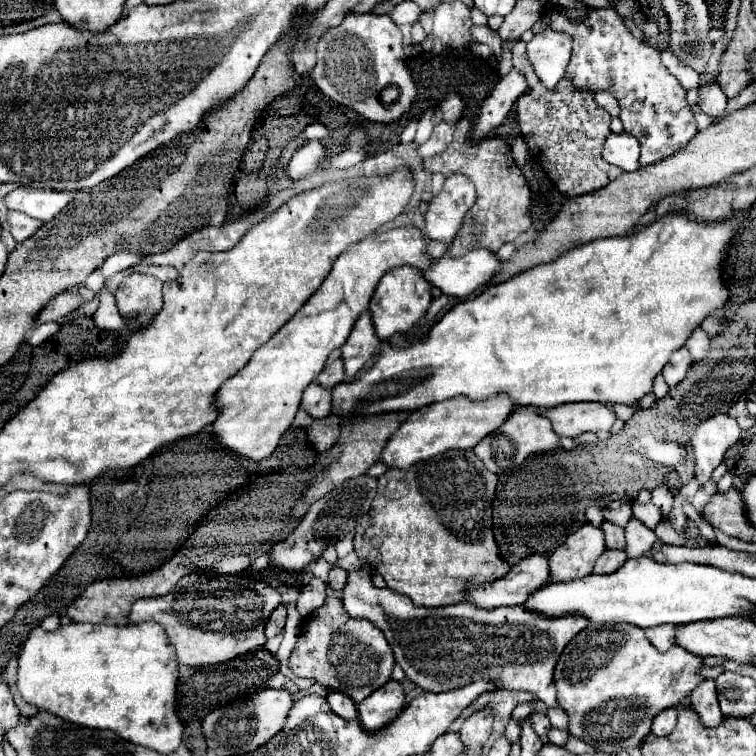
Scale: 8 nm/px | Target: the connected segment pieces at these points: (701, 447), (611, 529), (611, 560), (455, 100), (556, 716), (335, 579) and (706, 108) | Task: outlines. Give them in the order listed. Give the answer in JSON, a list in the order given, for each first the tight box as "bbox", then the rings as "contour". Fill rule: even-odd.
[{"bbox":[692,414,740,482],"contour":[[[716,414],[700,422],[692,436],[692,450],[696,456],[696,480],[708,482],[714,468],[724,460],[724,452],[740,438],[738,422],[728,414]]]},{"bbox":[602,522,624,548],"contour":[[[610,522],[602,524],[604,536],[606,536],[606,548],[624,548],[624,528],[618,528]]]},{"bbox":[594,550,626,574],"contour":[[[606,550],[596,560],[594,572],[598,572],[598,574],[610,574],[610,572],[616,572],[624,562],[626,562],[626,552],[624,550]]]},{"bbox":[442,94,464,124],"contour":[[[450,94],[442,104],[442,114],[444,114],[444,122],[446,124],[454,124],[462,118],[462,112],[464,112],[464,102],[460,100],[458,94]]]},{"bbox":[548,708,568,730],"contour":[[[550,708],[550,710],[548,710],[548,718],[550,718],[550,722],[552,722],[554,728],[558,728],[558,730],[568,730],[568,716],[564,714],[562,708]]]},{"bbox":[328,566,348,592],"contour":[[[334,566],[330,570],[330,574],[328,574],[328,586],[330,586],[330,590],[342,592],[344,586],[346,586],[346,582],[348,582],[348,572],[342,570],[342,568],[338,568],[338,566]]]},{"bbox":[698,80,728,120],"contour":[[[714,80],[710,84],[706,84],[704,88],[700,88],[698,92],[700,92],[700,108],[702,108],[704,114],[708,114],[714,120],[726,116],[728,98]]]}]

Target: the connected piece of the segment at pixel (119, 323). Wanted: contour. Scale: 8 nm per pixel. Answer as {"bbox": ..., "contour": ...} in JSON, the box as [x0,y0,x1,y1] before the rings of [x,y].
{"bbox":[94,292,128,342],"contour":[[[102,292],[100,294],[100,304],[98,304],[98,310],[94,314],[94,322],[98,328],[104,328],[108,332],[118,332],[122,334],[120,340],[124,342],[128,338],[128,330],[124,328],[124,320],[116,308],[116,302],[114,302],[114,294],[110,292]]]}

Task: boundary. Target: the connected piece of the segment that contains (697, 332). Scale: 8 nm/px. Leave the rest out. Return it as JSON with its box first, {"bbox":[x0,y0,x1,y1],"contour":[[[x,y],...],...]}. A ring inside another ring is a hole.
{"bbox":[686,326,710,362],"contour":[[[700,326],[694,328],[694,332],[692,332],[692,334],[688,336],[688,340],[686,340],[686,348],[688,348],[688,352],[694,356],[696,362],[706,358],[706,354],[708,354],[708,346],[710,346],[710,338],[708,338],[708,334],[706,334]]]}

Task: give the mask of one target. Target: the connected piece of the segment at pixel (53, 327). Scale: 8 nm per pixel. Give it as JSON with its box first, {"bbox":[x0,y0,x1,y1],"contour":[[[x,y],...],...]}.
{"bbox":[30,322,58,346],"contour":[[[46,322],[46,324],[40,324],[40,326],[36,326],[36,328],[32,328],[32,332],[30,332],[30,344],[32,346],[38,346],[38,344],[42,344],[44,340],[48,340],[54,332],[58,332],[58,324],[54,324],[54,322]]]}

